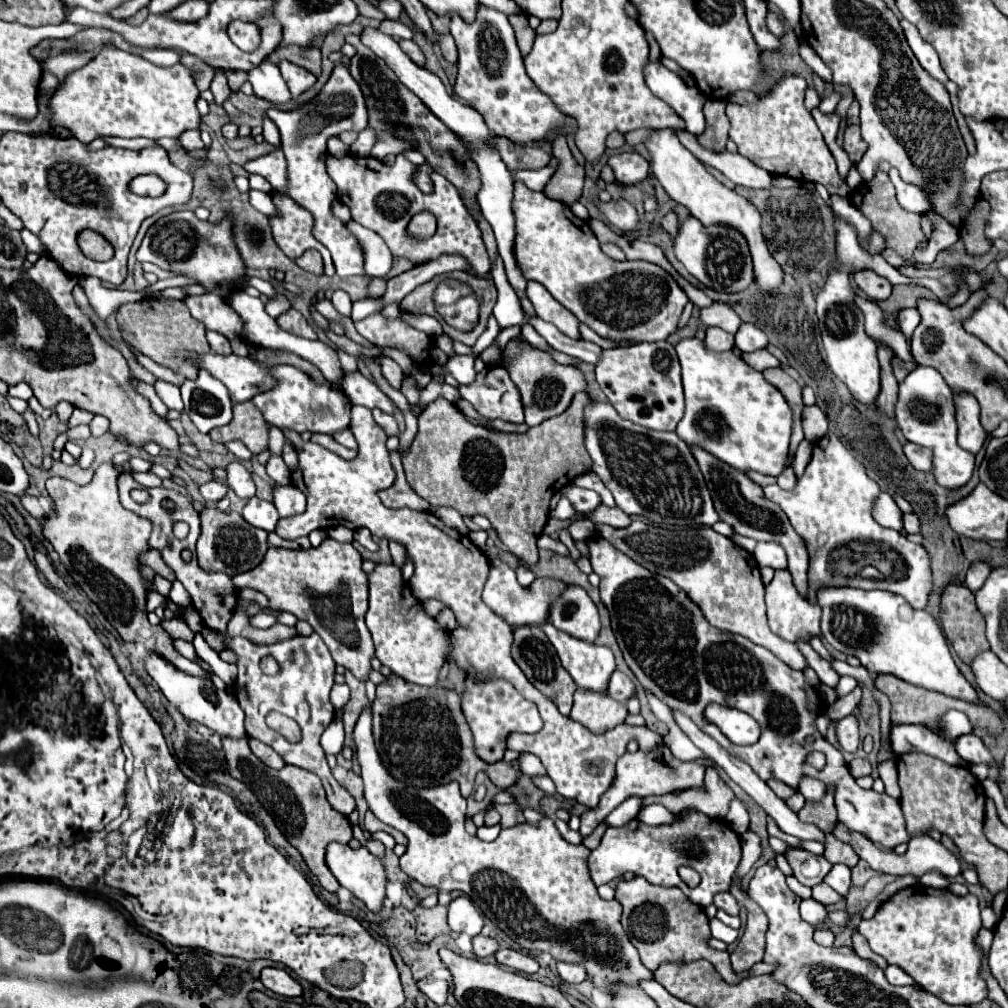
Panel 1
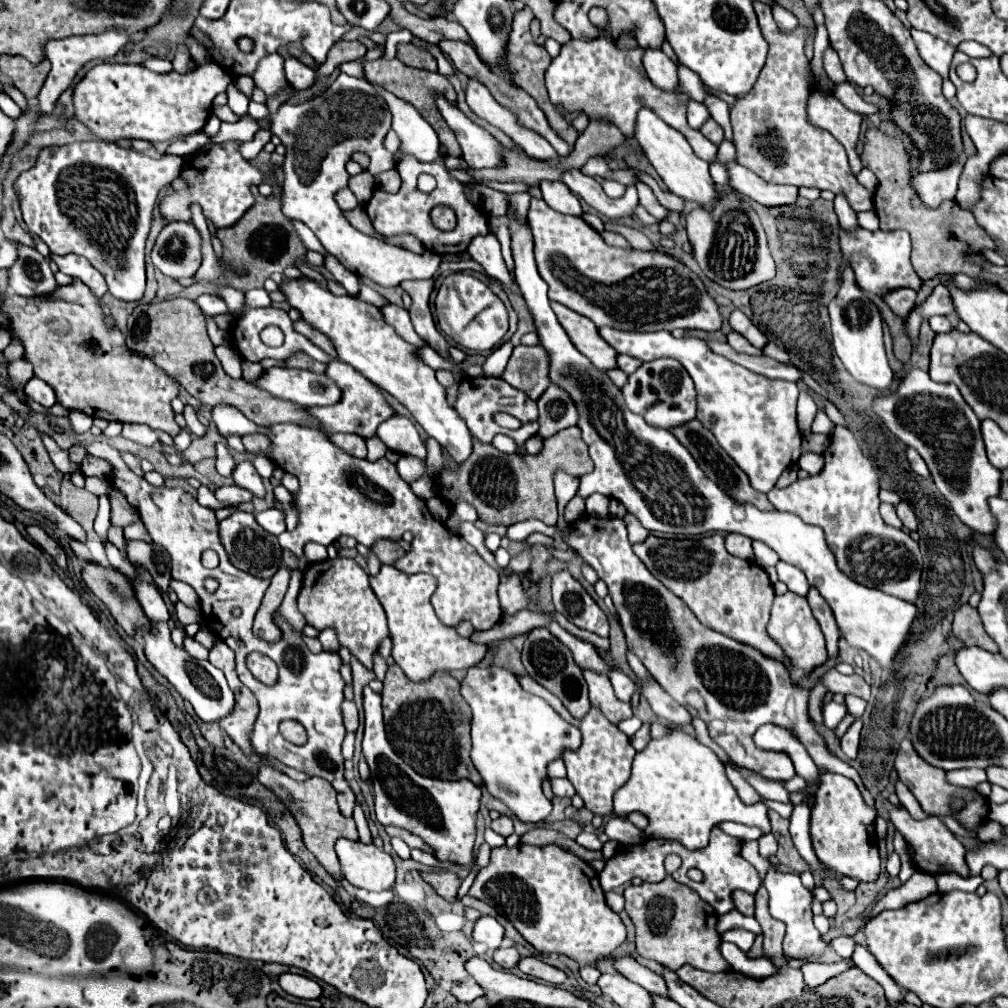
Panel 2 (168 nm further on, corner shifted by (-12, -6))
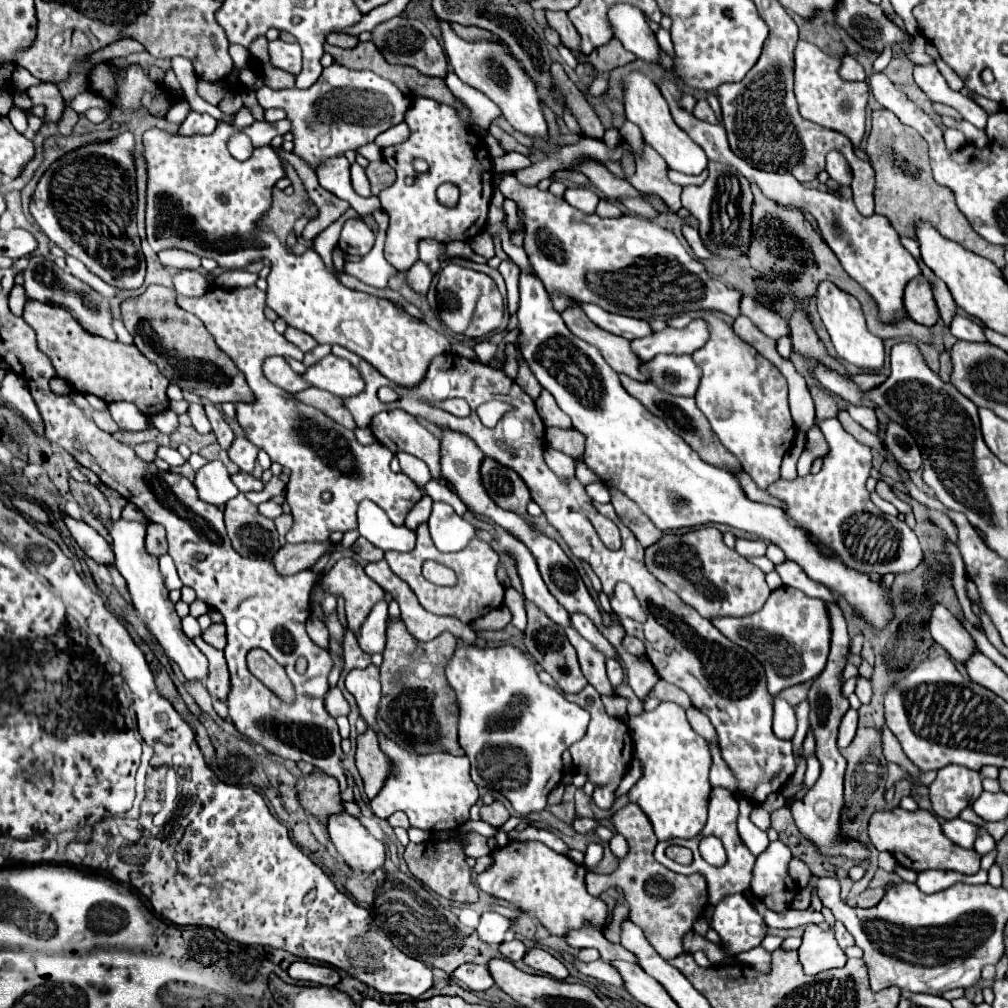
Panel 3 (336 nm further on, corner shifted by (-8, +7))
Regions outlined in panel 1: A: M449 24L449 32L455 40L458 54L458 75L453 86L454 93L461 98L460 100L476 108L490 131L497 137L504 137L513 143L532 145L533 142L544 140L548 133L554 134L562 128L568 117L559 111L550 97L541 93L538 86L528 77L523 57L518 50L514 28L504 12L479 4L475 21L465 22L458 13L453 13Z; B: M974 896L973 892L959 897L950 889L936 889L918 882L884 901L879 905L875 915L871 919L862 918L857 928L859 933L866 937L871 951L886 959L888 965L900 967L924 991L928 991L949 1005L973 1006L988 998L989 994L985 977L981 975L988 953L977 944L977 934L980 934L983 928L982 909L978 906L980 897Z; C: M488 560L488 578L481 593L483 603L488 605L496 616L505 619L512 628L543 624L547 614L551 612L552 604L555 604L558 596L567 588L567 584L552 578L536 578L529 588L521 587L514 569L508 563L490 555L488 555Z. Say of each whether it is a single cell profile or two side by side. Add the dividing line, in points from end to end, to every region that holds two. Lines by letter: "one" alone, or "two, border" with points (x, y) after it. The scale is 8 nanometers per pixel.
A: one
B: one
C: one

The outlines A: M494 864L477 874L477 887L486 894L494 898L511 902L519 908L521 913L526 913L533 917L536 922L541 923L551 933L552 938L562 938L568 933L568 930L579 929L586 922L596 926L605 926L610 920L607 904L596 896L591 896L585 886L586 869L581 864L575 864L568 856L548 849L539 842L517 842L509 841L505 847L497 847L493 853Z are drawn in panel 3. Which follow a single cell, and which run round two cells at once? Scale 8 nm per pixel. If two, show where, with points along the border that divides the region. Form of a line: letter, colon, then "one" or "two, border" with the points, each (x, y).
A: one

